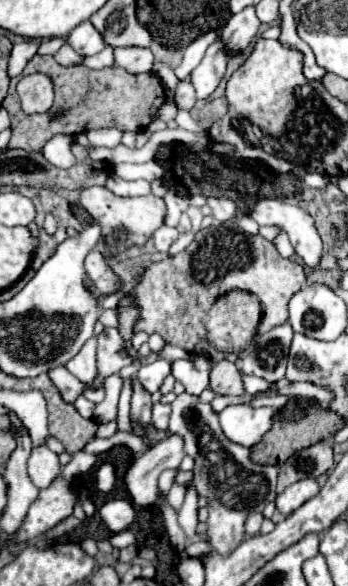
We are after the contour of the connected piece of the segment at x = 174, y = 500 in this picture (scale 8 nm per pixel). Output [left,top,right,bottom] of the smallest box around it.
[168,484,186,512]

